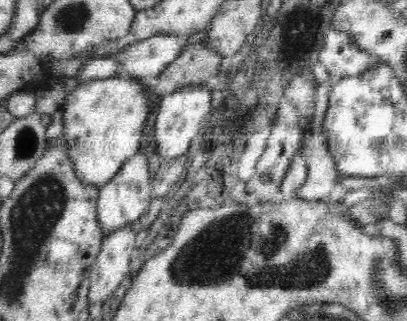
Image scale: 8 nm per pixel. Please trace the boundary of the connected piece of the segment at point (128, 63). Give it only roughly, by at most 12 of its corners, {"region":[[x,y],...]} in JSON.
{"region":[[154,35],[113,54],[133,78],[152,81],[186,47]]}

